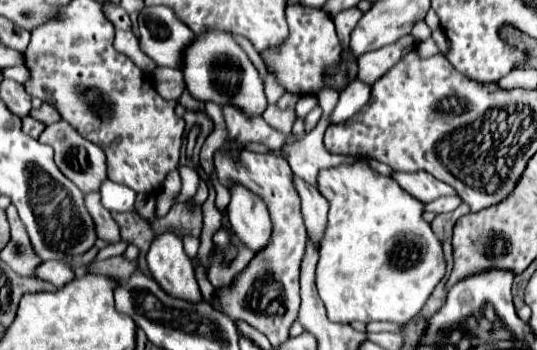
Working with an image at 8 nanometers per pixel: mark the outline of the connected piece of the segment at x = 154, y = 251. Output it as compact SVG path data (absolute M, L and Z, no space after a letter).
M165 232L155 236L147 252L147 264L153 278L161 284L161 288L165 288L167 294L187 298L189 302L201 300L193 262L185 254L183 242L177 234Z

